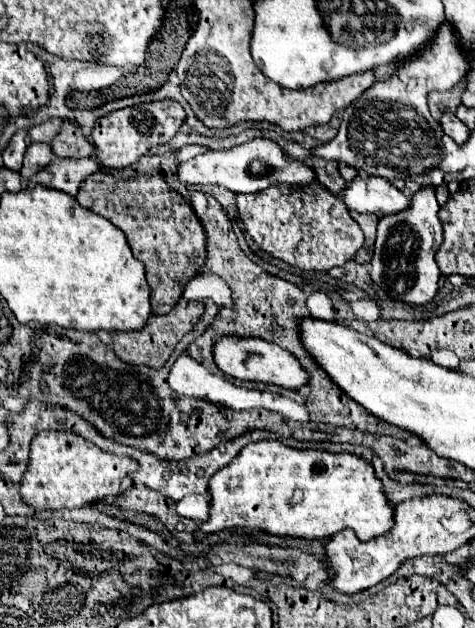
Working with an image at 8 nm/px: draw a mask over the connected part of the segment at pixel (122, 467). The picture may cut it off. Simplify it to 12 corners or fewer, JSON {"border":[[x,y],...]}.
{"border":[[39,432],[21,478],[35,510],[119,494],[137,470],[71,432]]}

